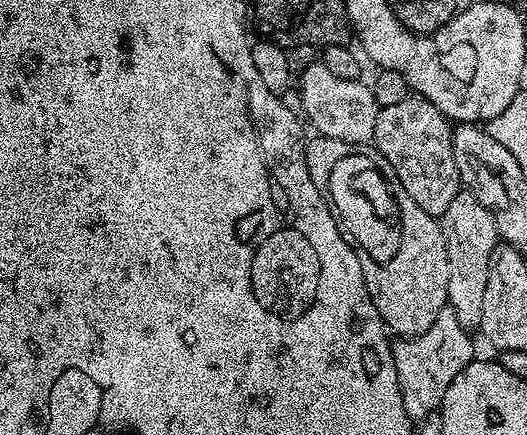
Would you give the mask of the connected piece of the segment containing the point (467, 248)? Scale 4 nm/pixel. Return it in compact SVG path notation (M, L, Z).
M462 189L459 190L456 197L452 197L452 205L448 205L448 209L444 209L444 213L440 216L440 222L448 249L446 301L452 309L452 313L456 313L456 321L460 321L460 325L464 327L466 332L474 333L480 328L480 316L484 309L484 292L488 286L488 257L492 257L492 249L500 241L496 221L487 207L480 205L480 201L476 201L476 197L470 191Z

